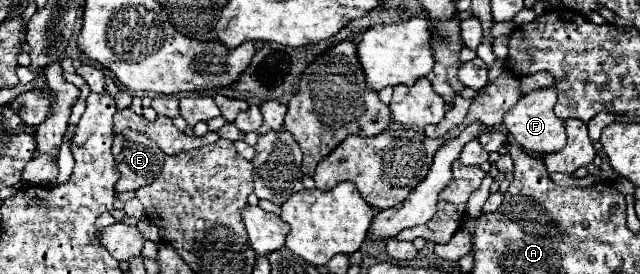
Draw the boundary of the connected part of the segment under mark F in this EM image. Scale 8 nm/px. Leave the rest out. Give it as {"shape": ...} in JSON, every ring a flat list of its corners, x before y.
{"shape":[[539,88,539,90,533,90,529,94,521,96,521,102,517,102,517,106,513,106,513,110,509,110,509,114,505,114,503,122,509,130,509,134,513,134,515,140,525,150,531,150,535,154,549,154,549,152,557,152,565,146,565,142,567,142,565,122,555,116,555,112,553,112,555,102,557,102,555,88]]}

